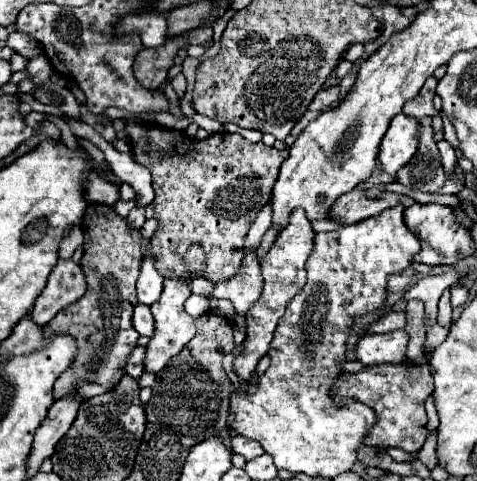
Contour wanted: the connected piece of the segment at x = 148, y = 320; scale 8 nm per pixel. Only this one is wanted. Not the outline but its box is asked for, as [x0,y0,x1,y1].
[132,304,154,336]

